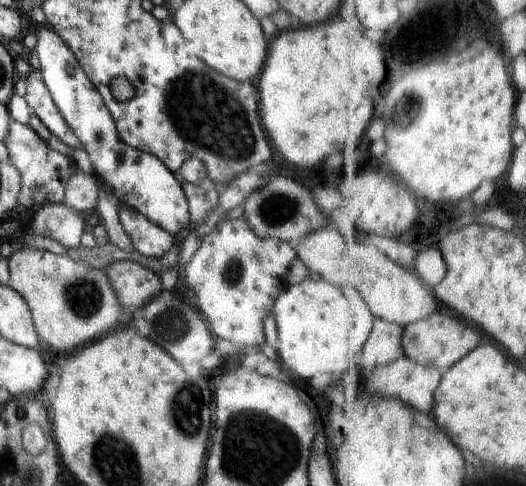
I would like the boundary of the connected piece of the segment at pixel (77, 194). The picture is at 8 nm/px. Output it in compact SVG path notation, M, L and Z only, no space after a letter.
M76 168L71 179L67 181L64 193L65 205L69 205L73 211L94 217L99 203L100 183L98 181L95 175L86 174Z

